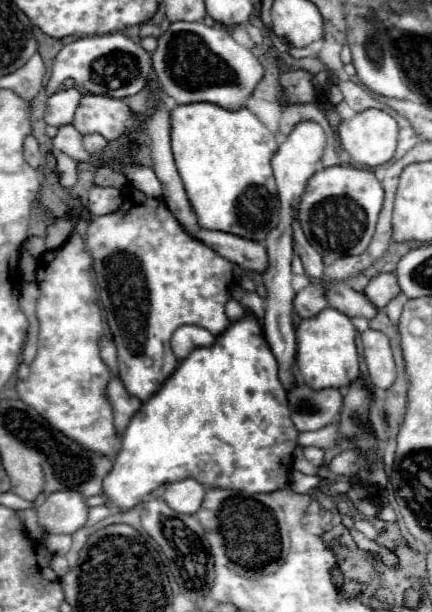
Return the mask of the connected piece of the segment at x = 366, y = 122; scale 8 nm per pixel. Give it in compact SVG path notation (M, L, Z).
M365 109L351 119L341 121L339 125L339 139L341 147L351 155L353 161L367 165L367 167L377 167L393 159L395 147L397 147L397 121L381 111L381 109Z

